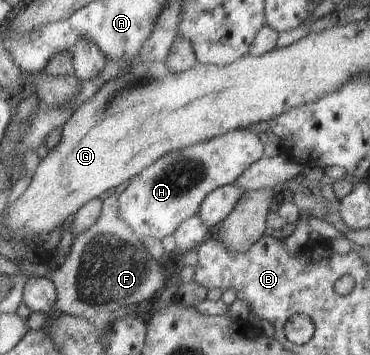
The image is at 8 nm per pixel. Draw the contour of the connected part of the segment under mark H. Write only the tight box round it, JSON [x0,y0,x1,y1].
[118,128,262,240]

